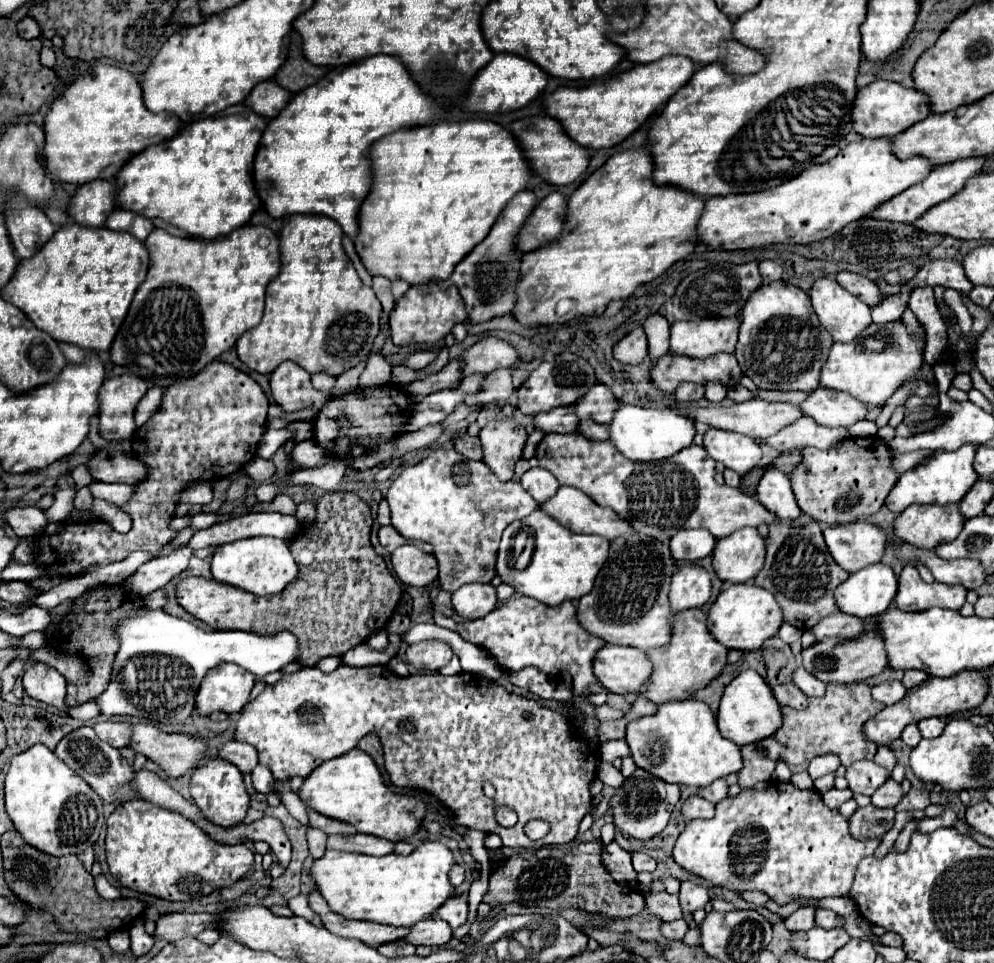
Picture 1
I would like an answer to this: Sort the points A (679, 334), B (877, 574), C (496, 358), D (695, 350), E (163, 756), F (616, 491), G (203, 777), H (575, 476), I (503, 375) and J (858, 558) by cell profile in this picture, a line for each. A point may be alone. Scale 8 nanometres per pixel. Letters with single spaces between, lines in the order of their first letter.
A D
B
C
E
F H
G
I
J

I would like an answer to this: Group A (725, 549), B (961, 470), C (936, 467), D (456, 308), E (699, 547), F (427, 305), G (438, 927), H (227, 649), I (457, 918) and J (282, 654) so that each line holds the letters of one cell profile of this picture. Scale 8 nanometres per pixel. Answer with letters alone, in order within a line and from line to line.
A
B C
D F
E
G
H J
I

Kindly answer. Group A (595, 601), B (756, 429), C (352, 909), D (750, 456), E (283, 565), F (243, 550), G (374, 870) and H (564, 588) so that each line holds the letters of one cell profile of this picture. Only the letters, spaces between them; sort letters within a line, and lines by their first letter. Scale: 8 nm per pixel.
A
B
C G
D
E F
H

